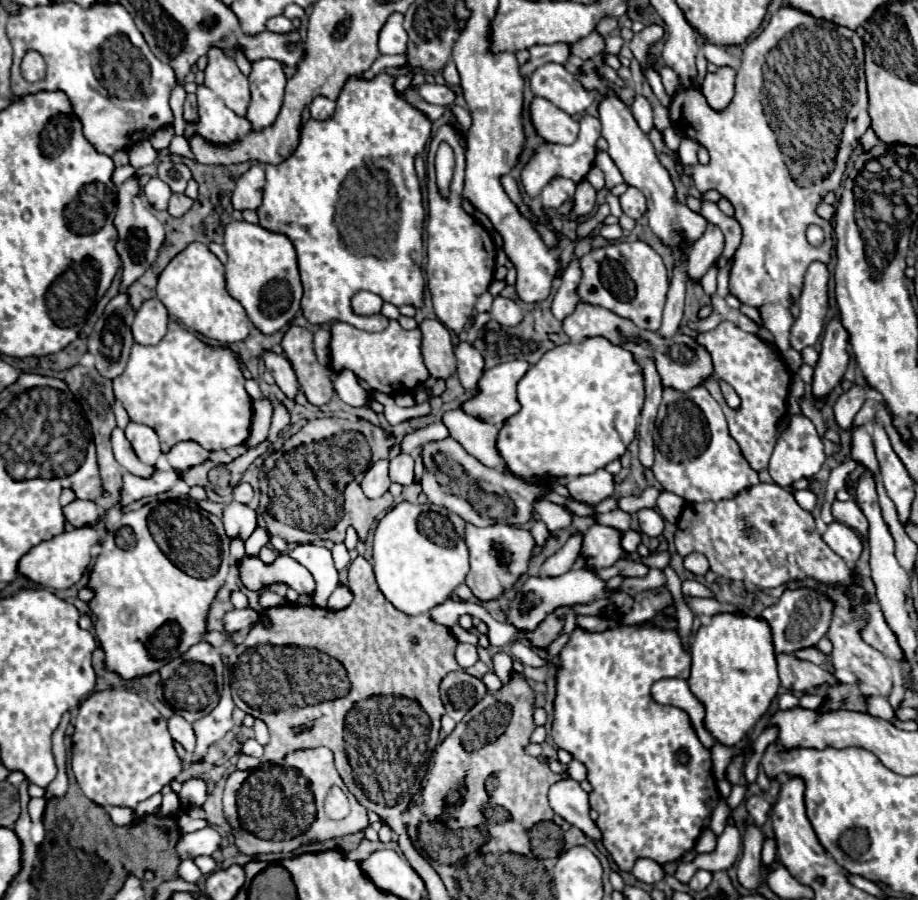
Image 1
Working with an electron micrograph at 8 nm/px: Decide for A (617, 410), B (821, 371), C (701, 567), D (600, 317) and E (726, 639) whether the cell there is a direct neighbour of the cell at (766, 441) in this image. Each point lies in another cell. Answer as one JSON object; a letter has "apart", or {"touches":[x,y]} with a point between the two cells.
{"A":"apart","B":"apart","C":"apart","D":{"touches":[710,356]},"E":"apart"}

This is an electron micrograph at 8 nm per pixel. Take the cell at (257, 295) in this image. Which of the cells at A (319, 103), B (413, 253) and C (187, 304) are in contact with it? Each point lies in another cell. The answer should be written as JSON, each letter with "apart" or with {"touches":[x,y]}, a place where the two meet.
{"A":"apart","B":{"touches":[296,258]},"C":{"touches":[234,297]}}

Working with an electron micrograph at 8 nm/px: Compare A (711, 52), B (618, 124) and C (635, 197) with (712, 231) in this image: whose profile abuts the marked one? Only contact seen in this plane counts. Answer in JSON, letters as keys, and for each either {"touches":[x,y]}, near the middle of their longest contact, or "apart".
{"A":"apart","B":{"touches":[698,239]},"C":"apart"}

